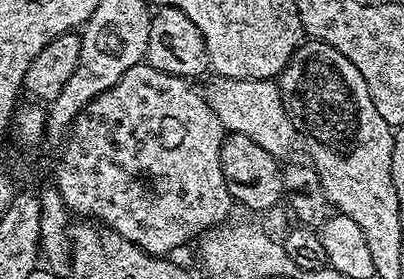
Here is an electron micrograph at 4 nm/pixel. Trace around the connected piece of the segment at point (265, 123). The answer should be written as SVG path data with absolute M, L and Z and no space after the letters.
M215 78L215 83L204 87L208 105L220 117L227 132L249 137L256 145L268 149L274 158L282 161L294 151L294 142L300 139L300 132L294 126L294 121L284 101L282 90L274 79L224 79Z

